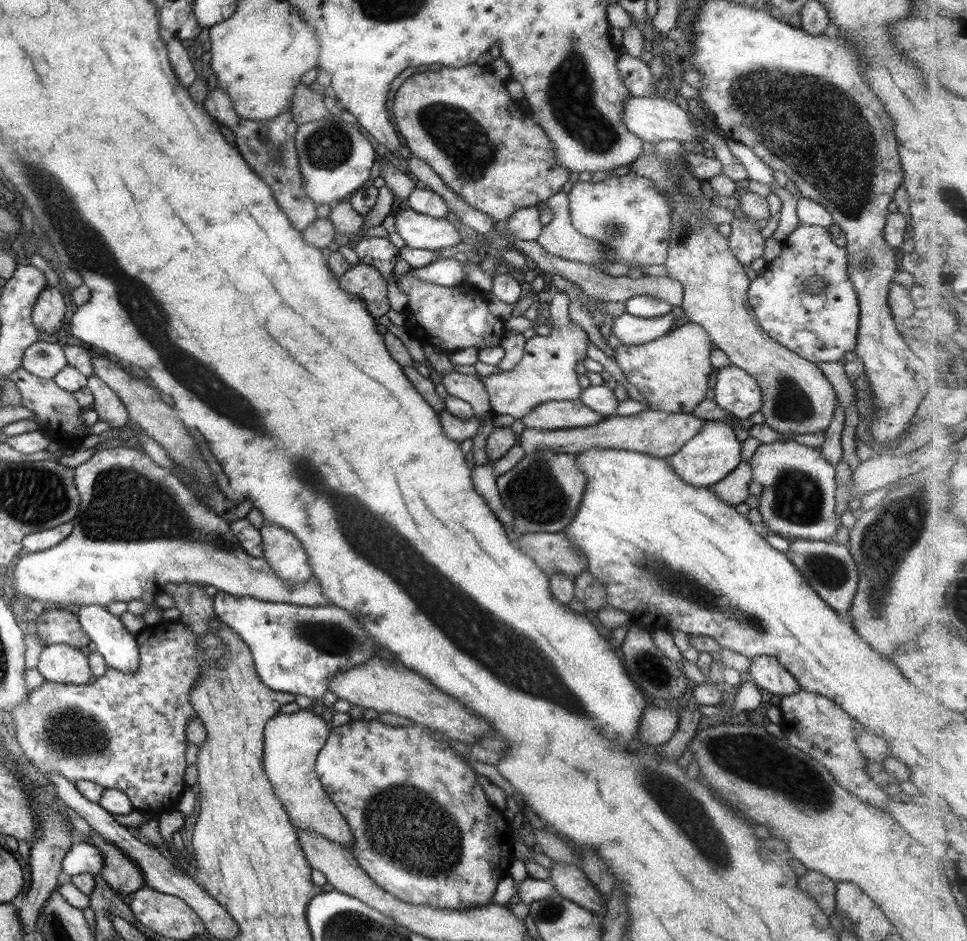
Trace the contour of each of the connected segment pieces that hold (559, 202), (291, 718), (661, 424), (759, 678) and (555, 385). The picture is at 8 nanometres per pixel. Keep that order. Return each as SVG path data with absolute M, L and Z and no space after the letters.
M560 191L546 200L546 205L555 212L555 217L546 226L536 241L550 254L594 265L602 260L617 262L609 258L609 250L598 242L582 236L571 223L568 193Z
M301 708L292 714L280 712L266 723L264 729L263 764L294 827L316 831L352 850L354 837L349 824L324 790L315 768L318 753L326 744L330 731L331 724L314 712Z
M646 409L630 416L616 414L589 427L574 427L566 430L525 428L518 444L528 454L537 450L551 450L552 452L575 455L591 448L615 448L638 451L653 457L668 459L671 455L676 454L701 429L704 421L692 413L671 413Z
M755 656L749 670L754 684L779 697L796 694L801 686L775 656Z
M559 292L550 303L550 316L554 320L548 336L528 338L522 360L509 371L486 375L482 384L489 396L492 413L522 418L537 404L546 401L575 401L581 398L583 388L578 383L576 361L586 354L588 336L568 316L568 295Z

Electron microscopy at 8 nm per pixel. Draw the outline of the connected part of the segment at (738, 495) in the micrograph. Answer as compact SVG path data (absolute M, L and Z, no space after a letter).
M751 460L741 461L728 476L712 486L711 492L714 492L724 503L737 506L748 501L748 497L750 497L748 485L752 480Z

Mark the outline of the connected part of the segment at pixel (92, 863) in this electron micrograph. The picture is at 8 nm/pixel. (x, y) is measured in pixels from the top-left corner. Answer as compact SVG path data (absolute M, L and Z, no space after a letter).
M86 841L75 842L62 861L64 878L68 879L77 874L90 873L93 875L103 872L104 857L100 849Z

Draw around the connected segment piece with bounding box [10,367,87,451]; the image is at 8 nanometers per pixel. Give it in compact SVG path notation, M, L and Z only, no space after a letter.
M20 367L10 375L10 380L14 381L16 388L22 393L21 405L33 412L31 420L39 424L40 430L45 431L49 439L57 442L63 451L77 446L87 437L85 433L87 425L80 417L85 409L78 405L78 401L71 392L60 388L54 379L38 378Z

